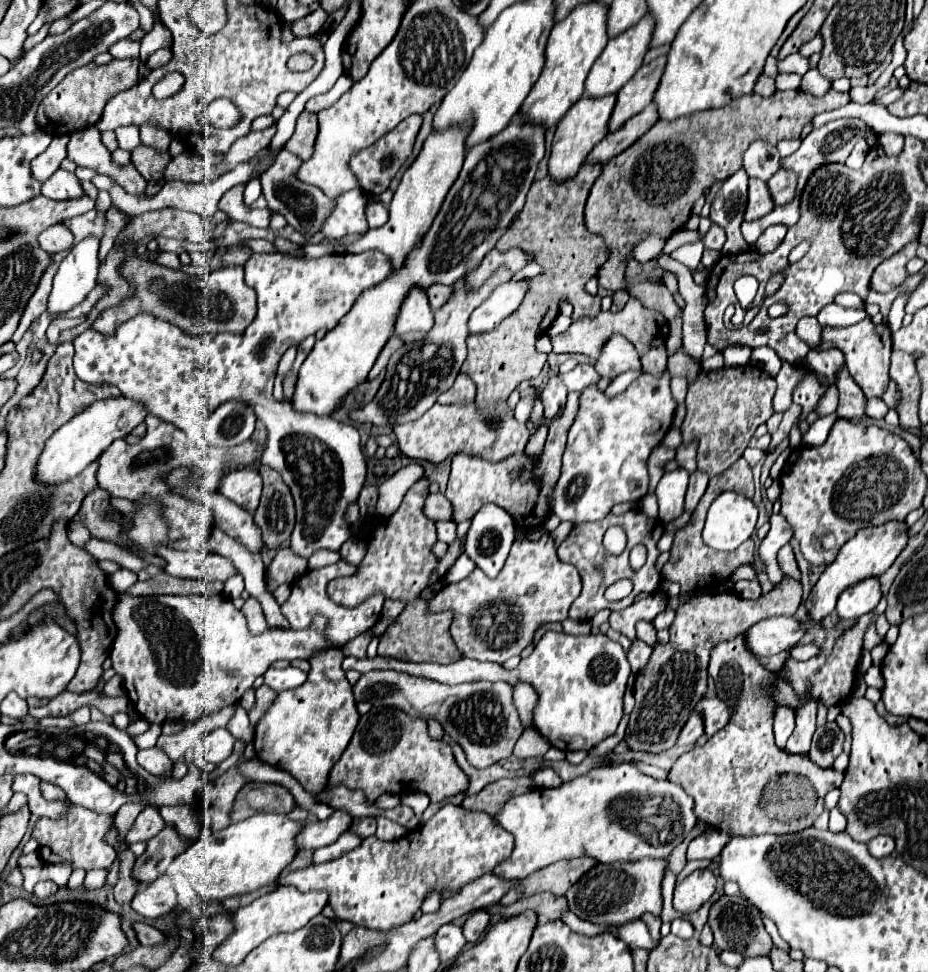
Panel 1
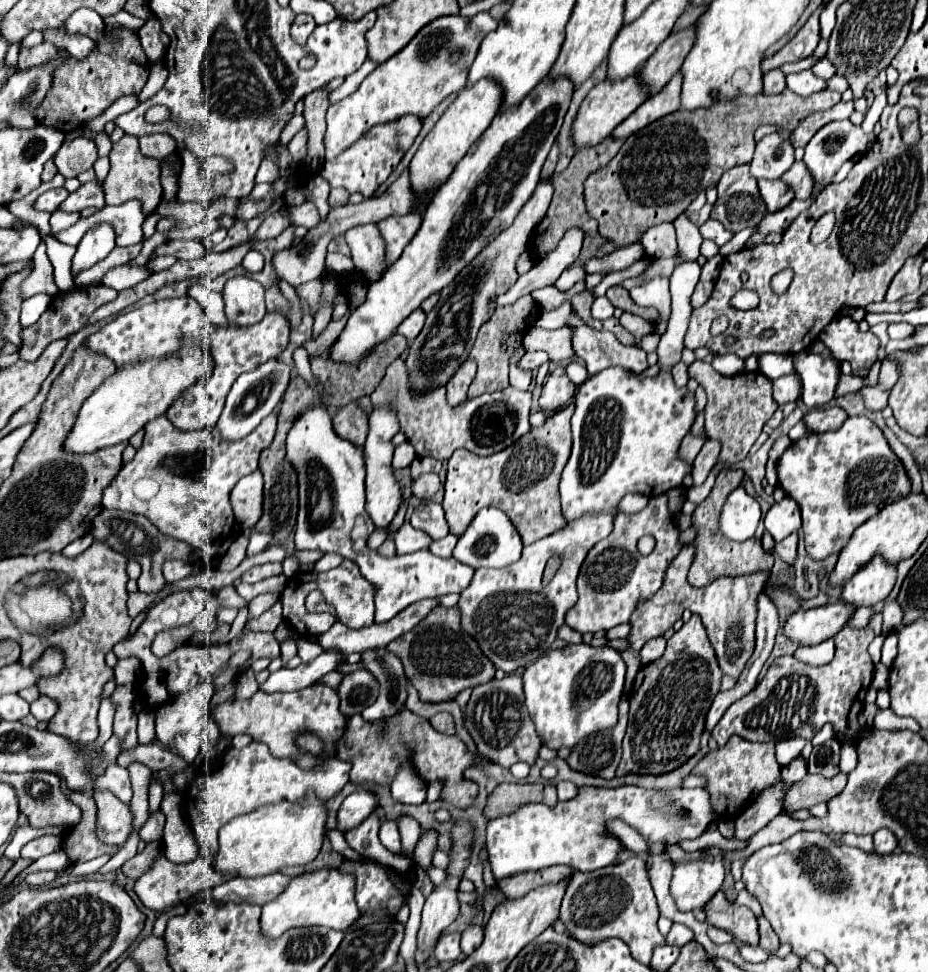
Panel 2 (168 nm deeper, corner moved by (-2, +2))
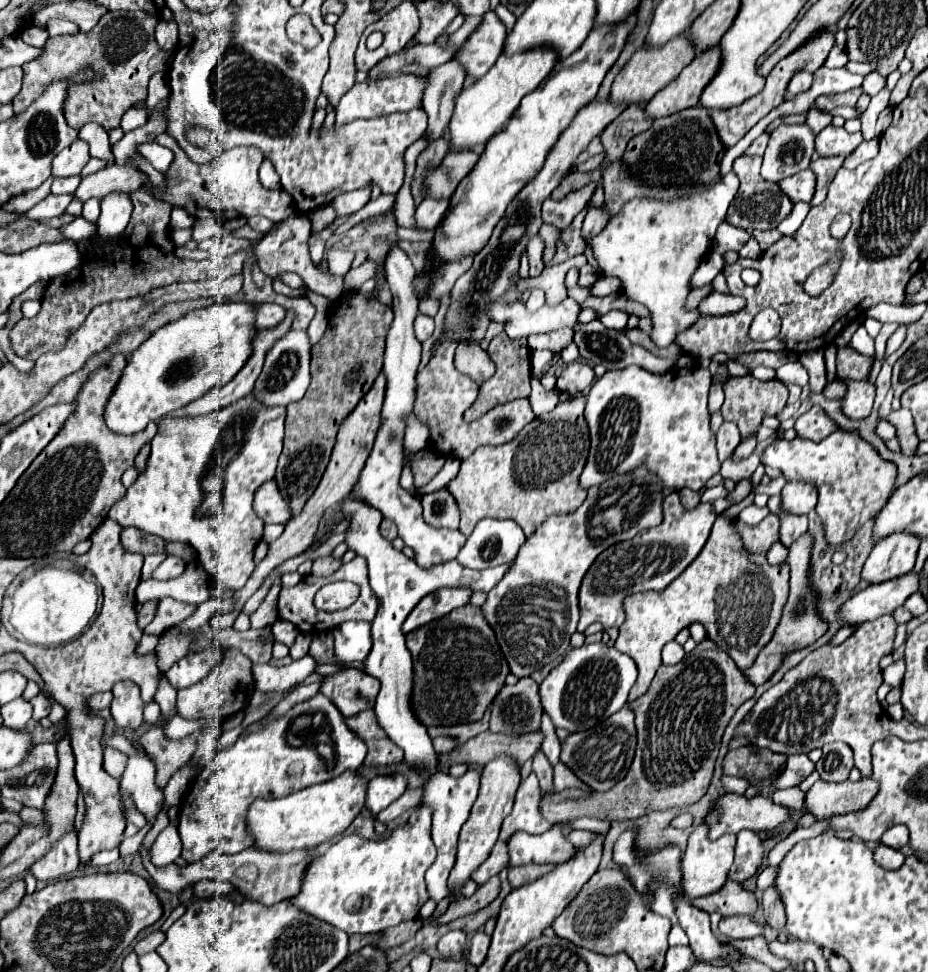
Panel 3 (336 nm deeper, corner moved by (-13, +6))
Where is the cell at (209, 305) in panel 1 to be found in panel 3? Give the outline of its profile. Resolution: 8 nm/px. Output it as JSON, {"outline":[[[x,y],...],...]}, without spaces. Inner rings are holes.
{"outline":[[[260,304],[258,306],[258,314],[256,314],[256,326],[258,328],[274,328],[278,326],[286,316],[286,310],[278,304]]]}

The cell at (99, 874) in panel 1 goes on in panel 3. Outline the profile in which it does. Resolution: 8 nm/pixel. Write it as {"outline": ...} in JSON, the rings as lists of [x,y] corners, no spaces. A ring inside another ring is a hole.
{"outline":[[[132,680],[118,682],[112,688],[112,718],[122,730],[136,730],[142,724],[142,698],[140,688]]]}

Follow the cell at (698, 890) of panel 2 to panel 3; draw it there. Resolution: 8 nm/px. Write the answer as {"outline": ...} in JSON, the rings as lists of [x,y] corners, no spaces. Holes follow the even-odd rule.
{"outline":[[[706,824],[696,826],[696,830],[688,838],[688,848],[686,848],[684,858],[682,858],[684,894],[688,898],[700,898],[700,896],[708,896],[708,894],[720,890],[720,886],[724,886],[728,870],[732,866],[734,848],[736,848],[736,836],[734,834],[724,834],[718,840],[710,840],[708,838],[708,826]]]}

